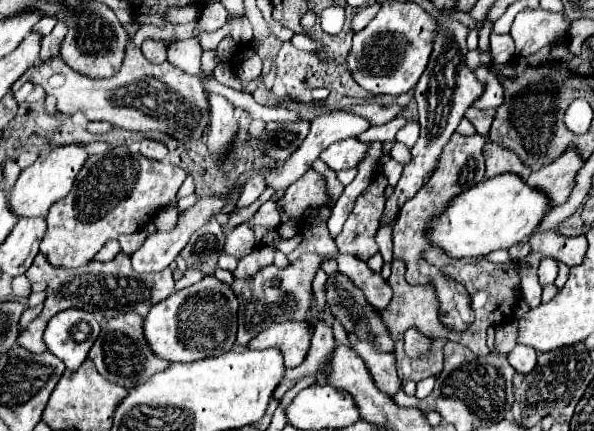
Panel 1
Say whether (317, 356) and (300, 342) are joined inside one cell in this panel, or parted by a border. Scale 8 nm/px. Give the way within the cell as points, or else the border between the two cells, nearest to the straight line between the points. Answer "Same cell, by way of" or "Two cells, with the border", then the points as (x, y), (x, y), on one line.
Two cells, with the border (287, 368), (298, 367), (298, 365), (301, 365), (304, 362), (304, 359), (306, 358), (306, 355), (308, 354), (308, 351), (311, 347), (313, 332)

